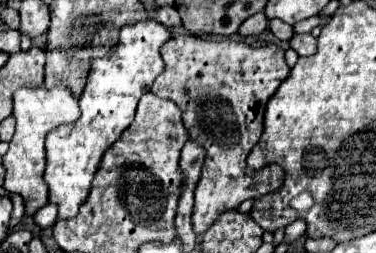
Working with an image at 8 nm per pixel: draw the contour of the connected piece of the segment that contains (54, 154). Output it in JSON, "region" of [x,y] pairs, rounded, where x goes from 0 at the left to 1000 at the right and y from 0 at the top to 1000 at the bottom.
{"region":[[[388,75],[362,99],[324,107],[314,178],[303,178],[282,225],[245,241],[229,352],[207,399],[218,439],[213,470],[144,510],[122,549],[117,715],[133,755],[128,794],[154,818],[154,866],[186,866],[207,850],[213,810],[239,763],[245,708],[282,589],[324,534],[324,518],[346,502],[367,391],[399,360],[399,336],[431,289],[436,241],[426,225],[426,186],[441,154],[452,154],[452,115],[431,91]]]}

